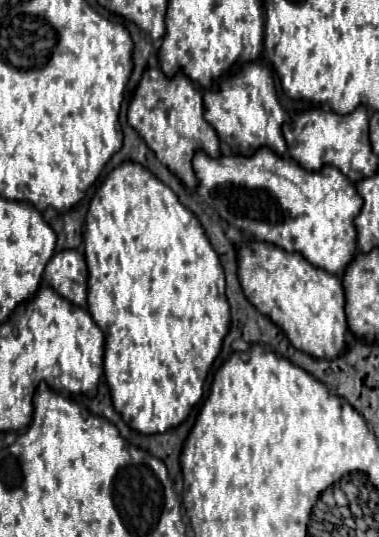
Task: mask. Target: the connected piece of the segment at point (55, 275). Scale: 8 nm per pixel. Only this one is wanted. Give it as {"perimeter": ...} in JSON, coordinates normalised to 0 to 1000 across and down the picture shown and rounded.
{"perimeter":[[[150,469],[124,492],[113,521],[187,566],[230,570],[230,492],[208,469]]]}

